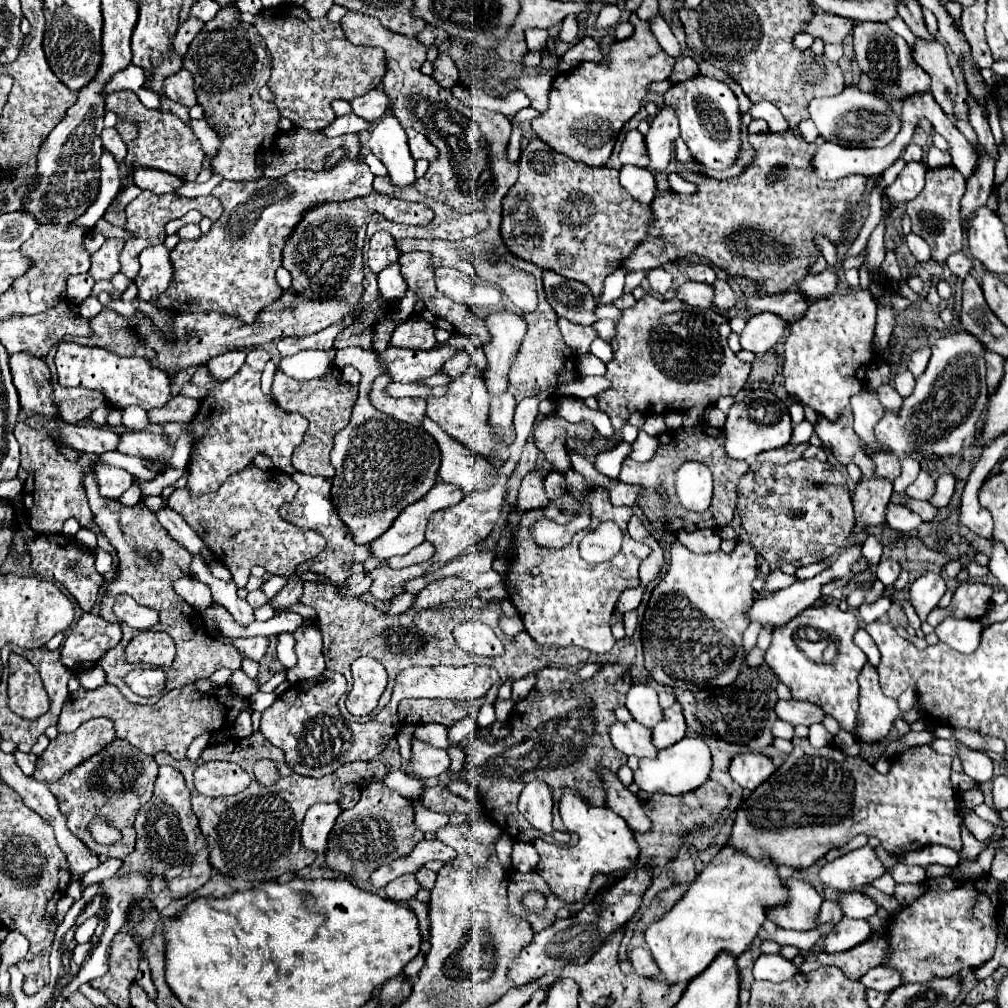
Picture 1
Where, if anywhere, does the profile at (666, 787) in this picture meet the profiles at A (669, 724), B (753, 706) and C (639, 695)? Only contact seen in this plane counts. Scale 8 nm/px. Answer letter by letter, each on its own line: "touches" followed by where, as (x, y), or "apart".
A: touches (673, 743)
B: touches (696, 735)
C: apart

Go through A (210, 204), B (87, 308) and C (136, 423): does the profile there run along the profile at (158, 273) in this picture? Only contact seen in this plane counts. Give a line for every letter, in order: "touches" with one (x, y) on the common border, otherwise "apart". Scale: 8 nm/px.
A: touches (138, 257)
B: apart
C: apart

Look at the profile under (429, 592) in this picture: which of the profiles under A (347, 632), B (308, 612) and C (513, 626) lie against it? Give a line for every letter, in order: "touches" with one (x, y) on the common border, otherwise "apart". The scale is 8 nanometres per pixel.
A: touches (425, 609)
B: apart
C: apart

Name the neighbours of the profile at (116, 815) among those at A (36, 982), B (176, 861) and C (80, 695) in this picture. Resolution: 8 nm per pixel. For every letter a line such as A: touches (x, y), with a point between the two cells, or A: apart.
A: apart
B: touches (153, 787)
C: touches (134, 746)

